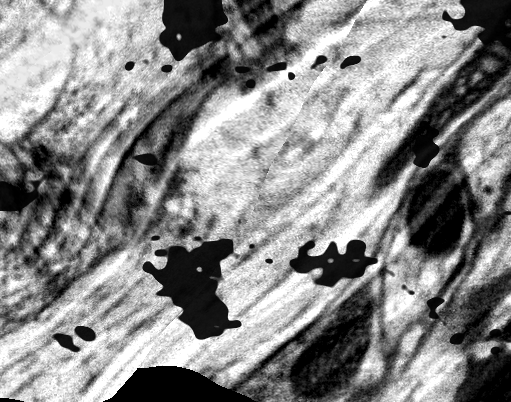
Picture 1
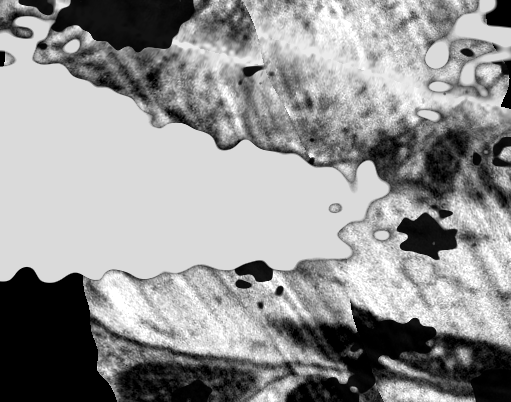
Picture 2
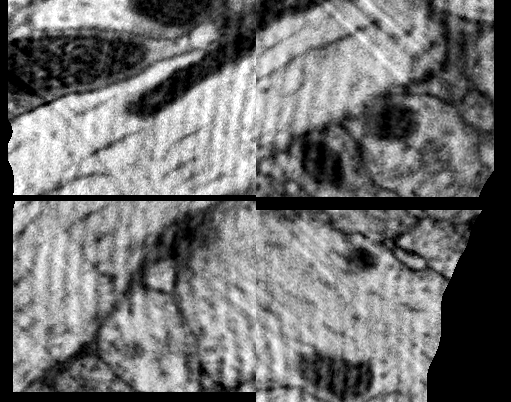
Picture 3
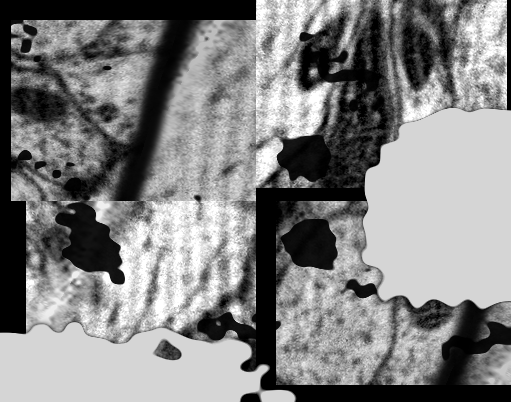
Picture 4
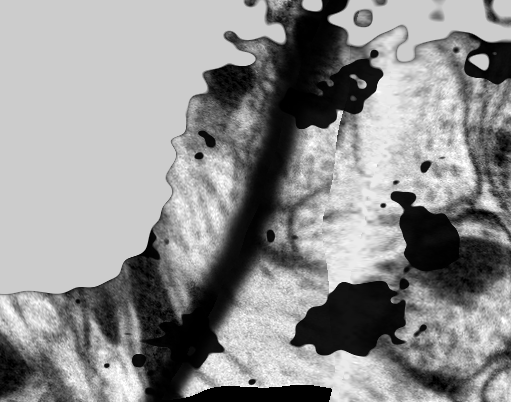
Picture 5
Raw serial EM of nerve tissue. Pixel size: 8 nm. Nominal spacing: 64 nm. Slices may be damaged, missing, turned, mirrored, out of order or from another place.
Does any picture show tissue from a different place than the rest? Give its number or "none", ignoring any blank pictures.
none

